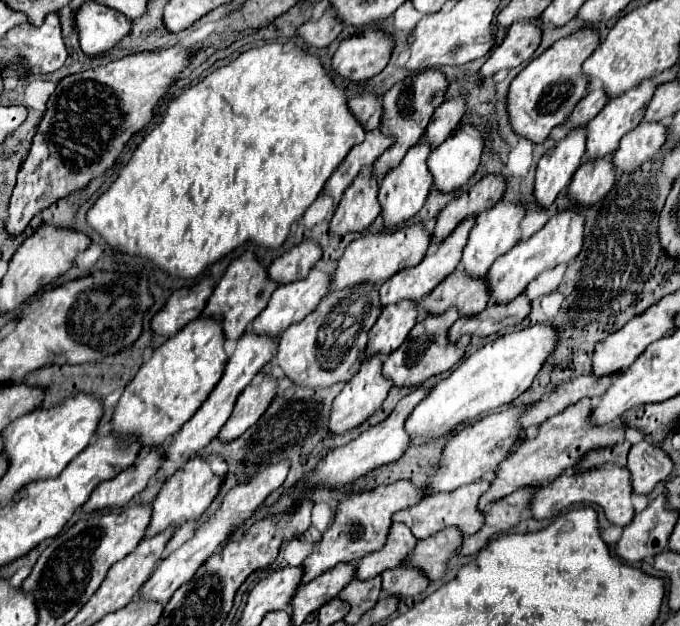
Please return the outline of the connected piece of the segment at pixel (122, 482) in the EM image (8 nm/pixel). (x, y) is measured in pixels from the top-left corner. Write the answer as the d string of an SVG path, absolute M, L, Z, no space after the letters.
M143 447L139 451L137 461L129 469L121 471L115 479L103 481L95 487L95 491L89 497L89 503L83 505L83 513L93 513L95 509L113 505L127 505L137 493L141 493L147 487L147 481L159 471L161 455L165 455L163 447L161 451L149 451L149 447Z

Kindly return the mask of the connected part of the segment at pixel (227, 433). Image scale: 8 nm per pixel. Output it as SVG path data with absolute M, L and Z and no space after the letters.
M269 373L263 377L261 383L251 383L235 403L235 409L229 417L229 421L219 431L219 441L229 443L231 439L237 439L241 433L245 433L251 425L259 421L259 417L269 409L269 403L273 401L273 395L277 395L277 381Z

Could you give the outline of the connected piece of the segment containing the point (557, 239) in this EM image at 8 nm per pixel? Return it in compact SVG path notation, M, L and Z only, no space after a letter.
M565 209L557 215L553 215L541 231L537 231L527 241L519 241L511 251L501 255L493 263L493 267L487 273L491 297L497 299L499 303L507 303L507 301L515 299L517 295L521 295L525 291L525 287L529 285L529 281L535 279L545 269L553 269L557 265L571 263L583 247L583 227L585 227L585 217L571 209Z

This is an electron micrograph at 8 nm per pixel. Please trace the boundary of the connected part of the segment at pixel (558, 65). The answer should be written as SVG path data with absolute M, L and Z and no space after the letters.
M579 29L559 41L555 41L545 53L533 59L511 83L507 111L513 131L533 143L543 143L551 129L563 125L573 107L585 97L589 77L583 75L585 59L597 49L599 33L593 29Z

